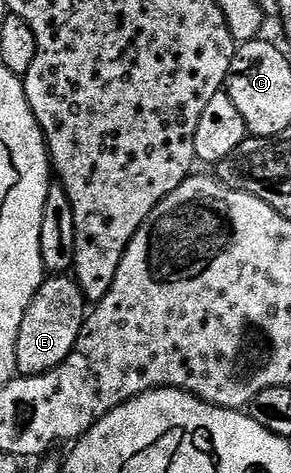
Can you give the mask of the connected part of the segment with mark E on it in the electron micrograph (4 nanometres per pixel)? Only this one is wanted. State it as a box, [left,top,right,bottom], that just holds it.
[17,275,89,376]

